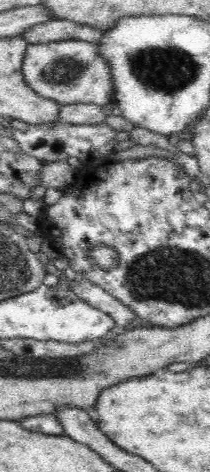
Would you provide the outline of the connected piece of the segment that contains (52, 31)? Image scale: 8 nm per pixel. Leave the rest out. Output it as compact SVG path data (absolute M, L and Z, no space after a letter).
M64 19L46 20L40 24L34 24L20 32L22 40L29 45L46 44L58 41L88 41L94 43L99 36L99 30L88 25L74 24L74 21Z

